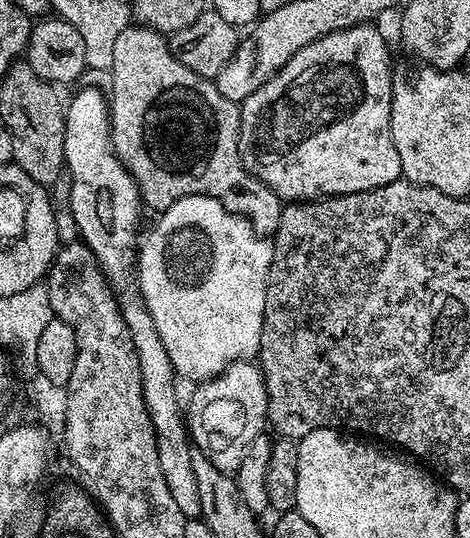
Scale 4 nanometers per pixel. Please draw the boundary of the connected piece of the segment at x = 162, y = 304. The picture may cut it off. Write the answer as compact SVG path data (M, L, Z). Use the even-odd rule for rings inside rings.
M205 194L186 196L157 218L160 219L148 239L138 246L138 294L154 320L158 336L162 336L162 344L166 344L166 356L170 356L177 375L199 384L215 378L236 362L255 359L262 340L272 242L257 234L249 219L231 214L218 199Z

